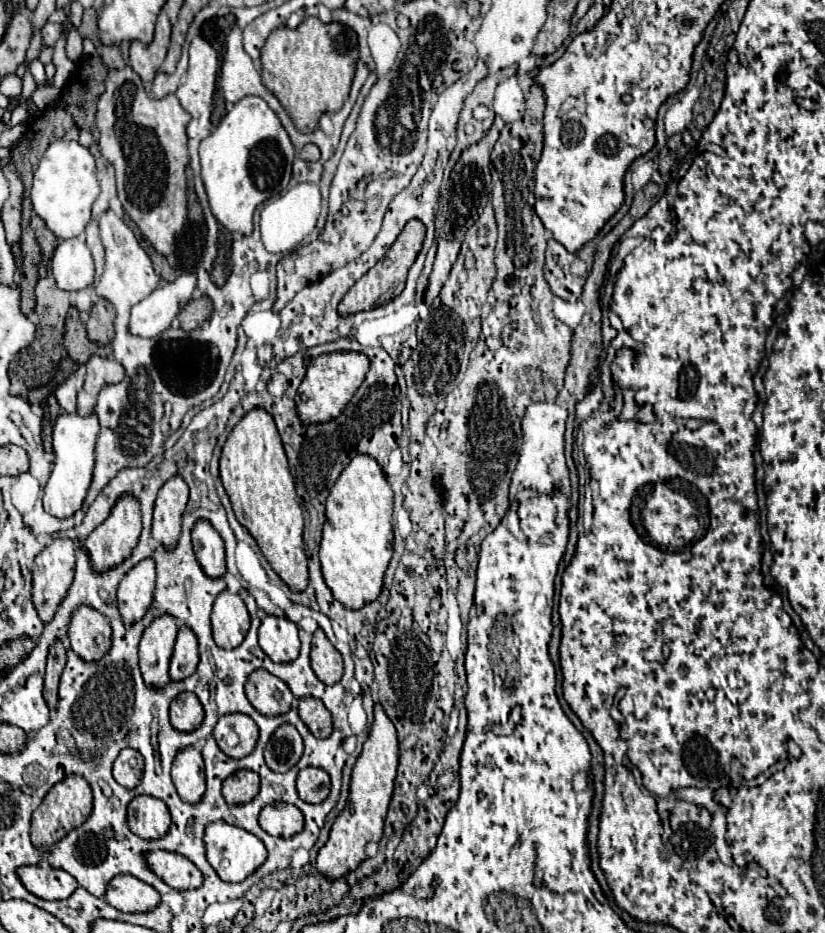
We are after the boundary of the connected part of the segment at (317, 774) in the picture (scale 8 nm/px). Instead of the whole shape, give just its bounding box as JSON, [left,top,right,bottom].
[297,768,329,804]

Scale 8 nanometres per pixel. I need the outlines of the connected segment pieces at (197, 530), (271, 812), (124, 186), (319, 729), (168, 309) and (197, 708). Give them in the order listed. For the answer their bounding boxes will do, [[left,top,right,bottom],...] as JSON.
[[191,520,225,578],[259,802,303,838],[97,66,191,256],[299,698,333,738],[131,272,197,338],[169,692,203,732]]

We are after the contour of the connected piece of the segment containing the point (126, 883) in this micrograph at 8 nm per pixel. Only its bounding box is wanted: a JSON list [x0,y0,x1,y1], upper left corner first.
[105,874,161,912]

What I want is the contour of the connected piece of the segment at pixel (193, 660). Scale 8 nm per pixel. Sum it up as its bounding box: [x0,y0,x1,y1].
[169,624,199,680]

